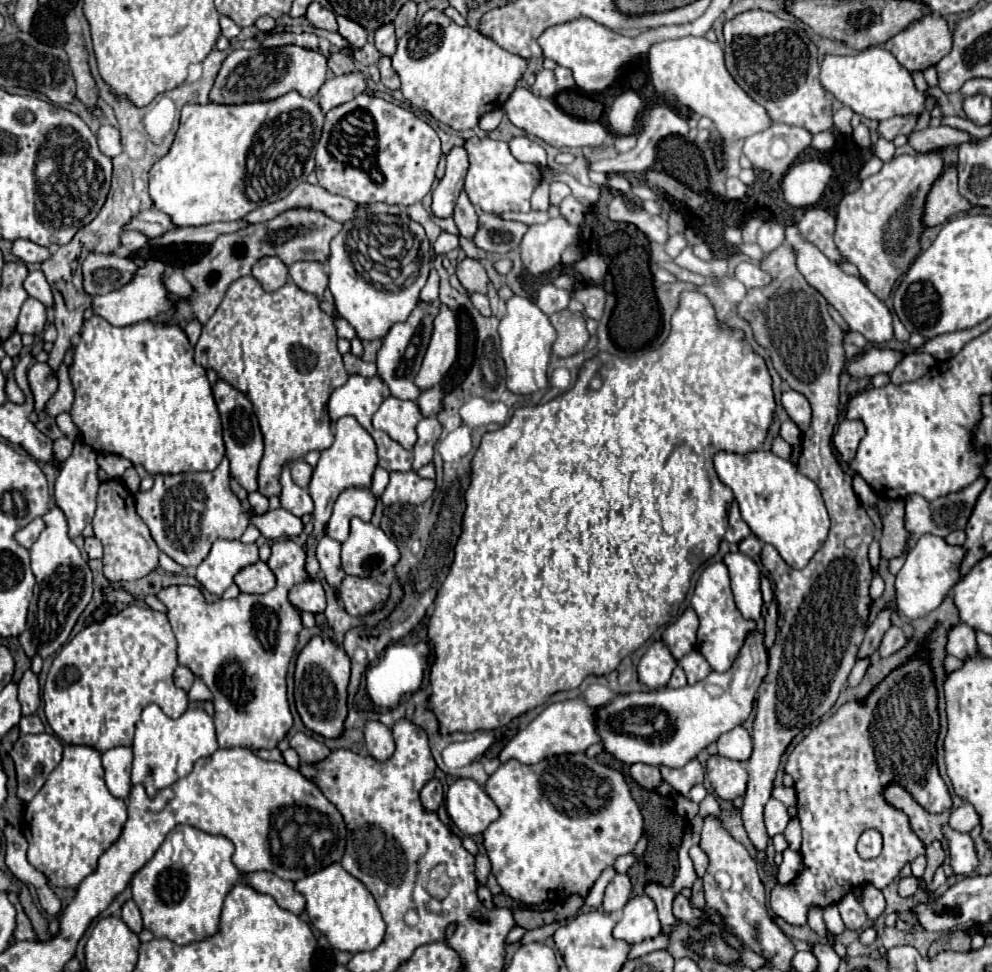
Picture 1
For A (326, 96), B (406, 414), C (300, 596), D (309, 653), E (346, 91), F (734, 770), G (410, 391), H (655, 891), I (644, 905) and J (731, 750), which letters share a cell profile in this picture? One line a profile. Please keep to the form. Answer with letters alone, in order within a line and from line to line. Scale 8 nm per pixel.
A E
B
C
D
F
G
H
I
J

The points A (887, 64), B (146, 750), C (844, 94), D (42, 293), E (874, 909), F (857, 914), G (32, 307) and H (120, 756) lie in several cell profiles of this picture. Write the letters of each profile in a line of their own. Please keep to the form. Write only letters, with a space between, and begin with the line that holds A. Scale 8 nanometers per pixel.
A C
B
D
E
F
G
H

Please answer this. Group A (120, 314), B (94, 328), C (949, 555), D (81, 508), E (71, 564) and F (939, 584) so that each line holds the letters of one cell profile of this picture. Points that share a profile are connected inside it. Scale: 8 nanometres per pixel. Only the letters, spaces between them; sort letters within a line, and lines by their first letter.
A
B
C F
D
E

